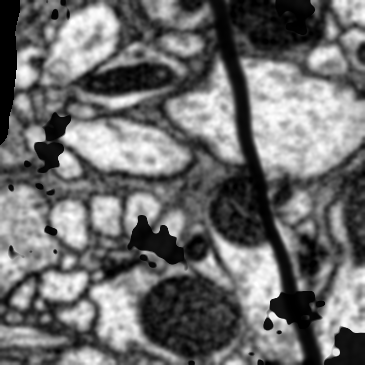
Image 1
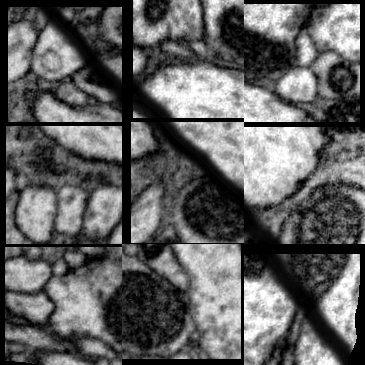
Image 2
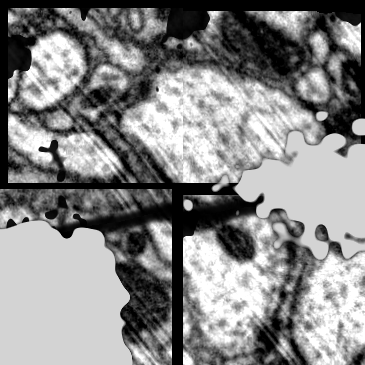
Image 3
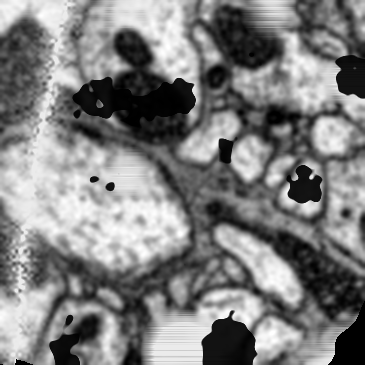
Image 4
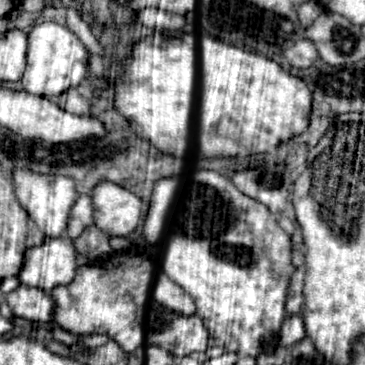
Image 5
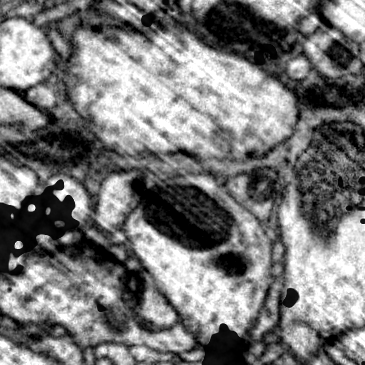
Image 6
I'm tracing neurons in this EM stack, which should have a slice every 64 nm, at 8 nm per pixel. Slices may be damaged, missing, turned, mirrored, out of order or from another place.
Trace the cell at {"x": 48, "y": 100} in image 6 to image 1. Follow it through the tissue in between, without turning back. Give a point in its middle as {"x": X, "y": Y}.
{"x": 79, "y": 111}

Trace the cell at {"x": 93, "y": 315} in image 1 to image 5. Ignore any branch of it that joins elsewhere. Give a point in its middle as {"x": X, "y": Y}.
{"x": 36, "y": 305}

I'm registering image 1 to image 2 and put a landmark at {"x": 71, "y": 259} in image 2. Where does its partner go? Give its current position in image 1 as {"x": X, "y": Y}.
{"x": 108, "y": 259}

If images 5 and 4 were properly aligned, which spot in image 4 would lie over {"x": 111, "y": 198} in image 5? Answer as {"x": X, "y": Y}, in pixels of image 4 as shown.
{"x": 249, "y": 176}

